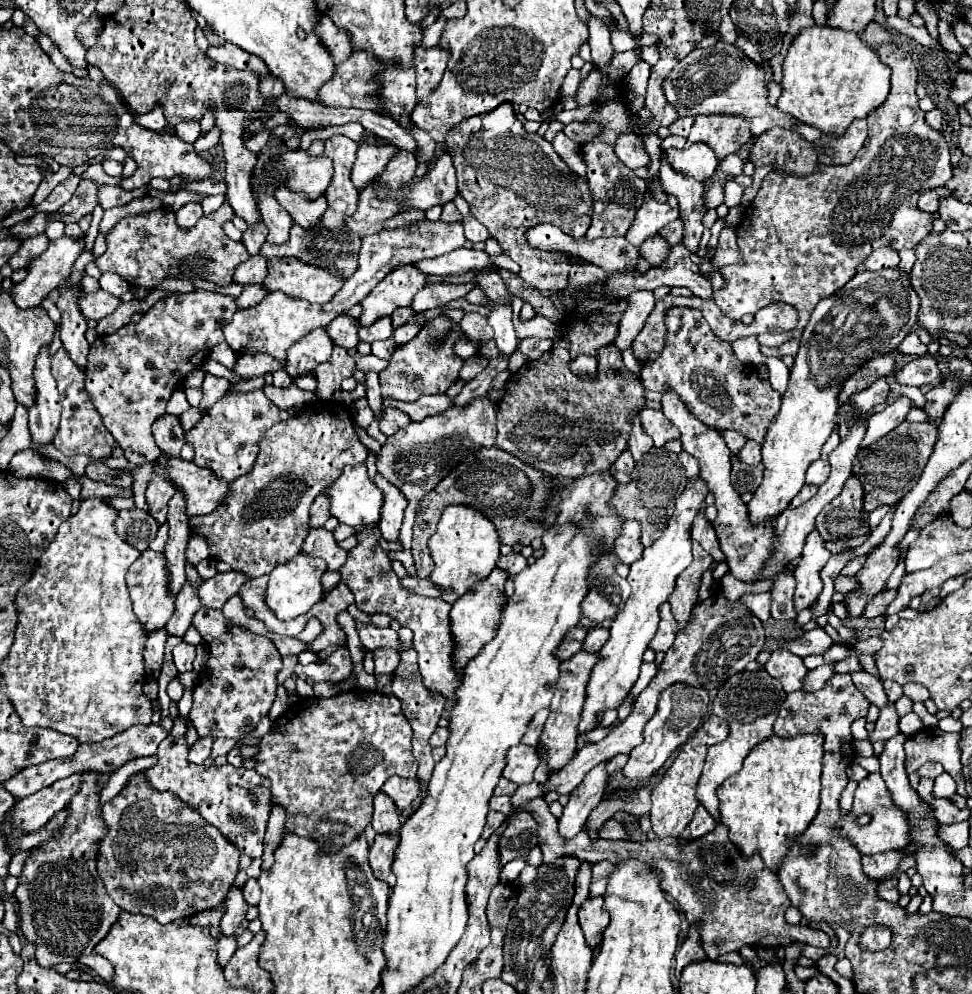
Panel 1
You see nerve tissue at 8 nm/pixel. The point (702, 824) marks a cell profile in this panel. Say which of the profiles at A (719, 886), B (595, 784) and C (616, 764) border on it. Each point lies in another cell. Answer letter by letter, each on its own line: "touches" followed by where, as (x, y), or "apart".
A: touches (699, 836)
B: apart
C: apart

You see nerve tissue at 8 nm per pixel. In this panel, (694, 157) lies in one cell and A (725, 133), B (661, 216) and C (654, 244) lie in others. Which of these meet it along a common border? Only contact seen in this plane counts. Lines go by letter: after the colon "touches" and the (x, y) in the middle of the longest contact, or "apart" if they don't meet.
A: touches (708, 146)
B: apart
C: apart

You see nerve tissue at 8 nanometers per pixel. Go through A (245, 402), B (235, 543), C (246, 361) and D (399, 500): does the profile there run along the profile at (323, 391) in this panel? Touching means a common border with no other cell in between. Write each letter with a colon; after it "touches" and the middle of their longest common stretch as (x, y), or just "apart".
A: apart
B: touches (324, 399)
C: apart
D: apart

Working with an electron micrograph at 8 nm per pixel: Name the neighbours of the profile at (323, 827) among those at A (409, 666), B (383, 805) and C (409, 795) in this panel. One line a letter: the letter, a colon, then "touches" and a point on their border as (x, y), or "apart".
A: touches (412, 732)
B: touches (373, 806)
C: touches (397, 775)

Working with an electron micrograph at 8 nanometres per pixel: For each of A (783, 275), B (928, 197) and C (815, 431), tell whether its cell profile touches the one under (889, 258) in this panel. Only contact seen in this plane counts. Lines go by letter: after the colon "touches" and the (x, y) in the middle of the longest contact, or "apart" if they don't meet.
A: touches (879, 248)
B: apart
C: touches (882, 269)

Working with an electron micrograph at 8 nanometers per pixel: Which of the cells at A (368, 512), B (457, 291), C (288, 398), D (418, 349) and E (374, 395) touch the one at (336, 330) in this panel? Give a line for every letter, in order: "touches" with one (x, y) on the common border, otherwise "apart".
A: apart
B: apart
C: apart
D: apart
E: apart

